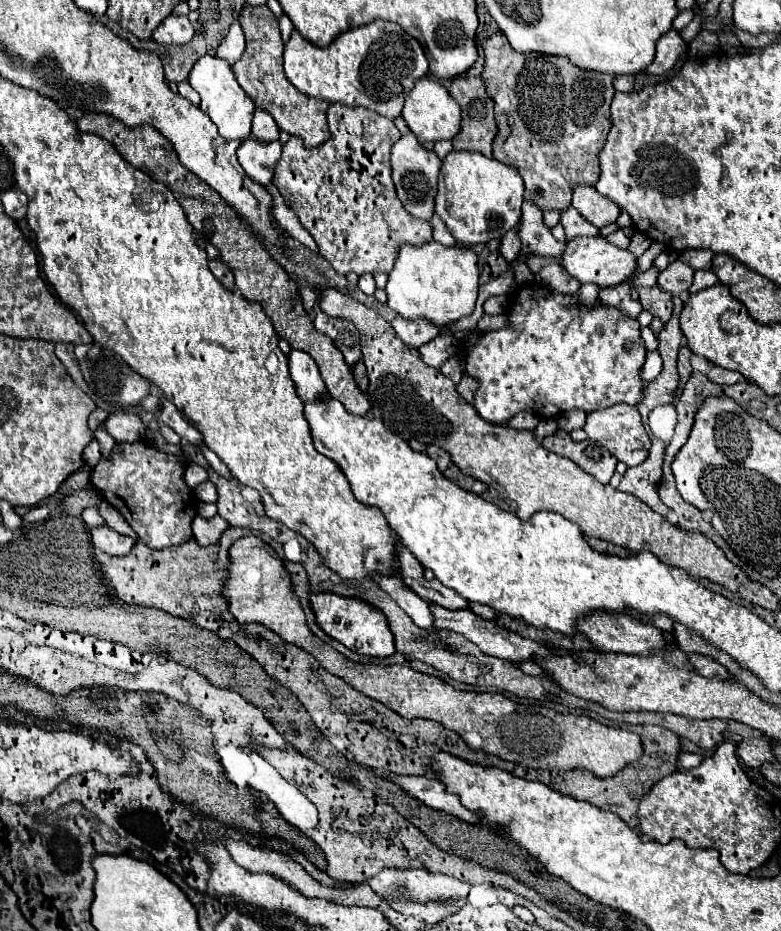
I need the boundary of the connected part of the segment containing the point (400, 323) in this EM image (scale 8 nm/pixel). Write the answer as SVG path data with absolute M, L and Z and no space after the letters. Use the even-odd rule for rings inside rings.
M399 315L391 321L391 327L397 331L403 343L415 349L429 343L431 339L439 335L439 329L433 327L433 323L425 323L425 319L405 319Z

